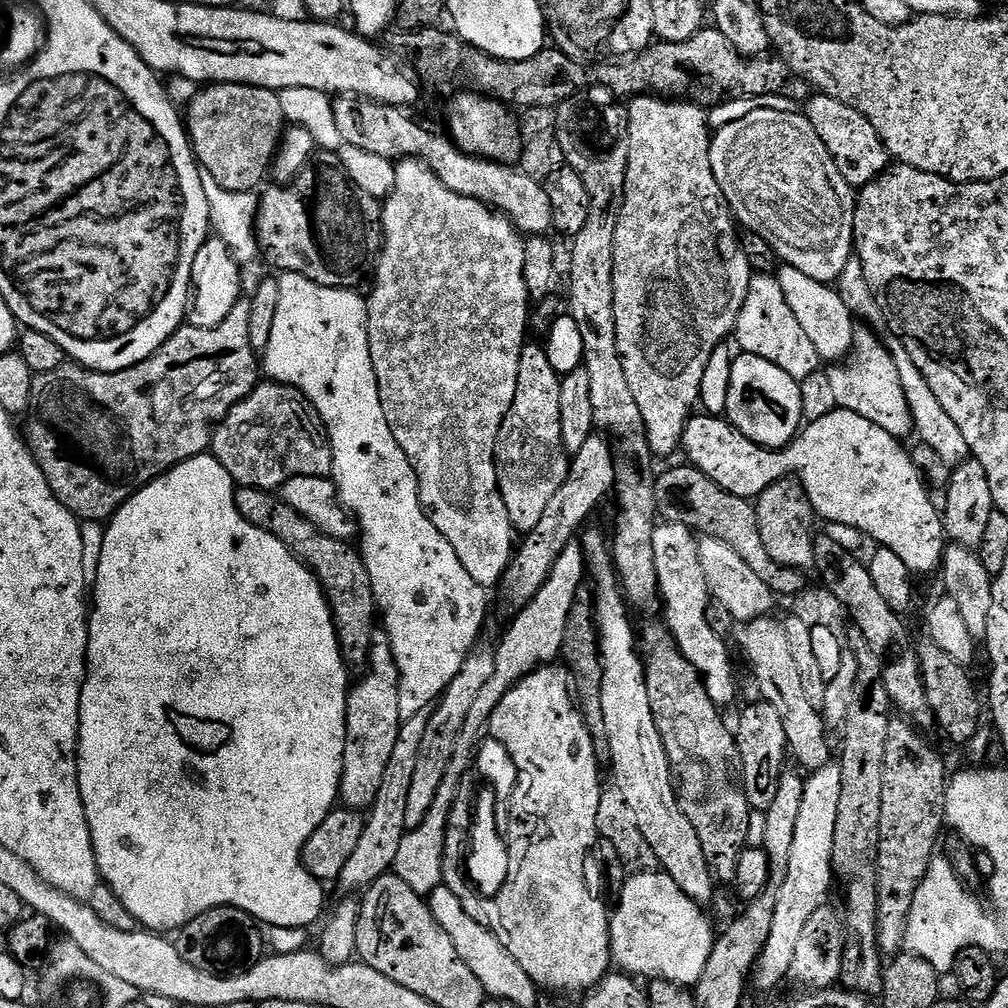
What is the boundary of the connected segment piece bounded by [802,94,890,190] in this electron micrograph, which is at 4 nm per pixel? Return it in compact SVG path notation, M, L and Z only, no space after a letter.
M812 94L803 105L802 114L810 126L814 126L818 138L822 138L826 150L830 150L830 158L834 158L840 177L853 189L859 190L870 181L877 180L890 167L890 157L878 130L874 130L858 110L846 106L846 102L838 102L823 94Z

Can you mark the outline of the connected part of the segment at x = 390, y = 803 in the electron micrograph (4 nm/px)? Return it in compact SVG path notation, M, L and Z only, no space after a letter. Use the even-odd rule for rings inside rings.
M427 715L415 716L401 723L394 755L391 756L390 762L386 762L378 798L372 803L372 807L367 809L362 838L358 840L354 854L350 854L350 862L346 862L346 866L342 866L340 871L338 884L348 891L345 893L359 893L373 884L378 877L387 876L392 872L394 858L398 858L398 846L402 846L402 838L405 832L409 831L406 822L406 801L410 795L410 785L414 782L414 770L418 770L418 758L424 749L427 729Z

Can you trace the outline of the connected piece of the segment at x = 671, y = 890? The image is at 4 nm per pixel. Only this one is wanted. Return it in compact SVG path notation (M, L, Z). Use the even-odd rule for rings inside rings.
M663 870L656 872L640 872L637 876L629 875L624 881L624 888L618 894L620 900L616 909L610 912L610 950L613 965L621 973L633 978L648 976L649 981L670 980L681 986L694 986L702 978L706 970L706 962L712 953L713 944L717 943L717 933L712 933L712 924L701 905L695 904L682 890L678 890L678 882L670 878Z

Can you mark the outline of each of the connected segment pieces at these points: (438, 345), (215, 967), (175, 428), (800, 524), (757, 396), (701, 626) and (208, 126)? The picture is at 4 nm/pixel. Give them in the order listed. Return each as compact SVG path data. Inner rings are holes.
M419 158L401 160L396 164L392 192L382 204L382 247L374 265L372 297L369 295L366 300L370 358L374 362L374 374L378 378L382 414L386 414L386 422L390 422L390 434L394 434L394 442L398 442L406 458L410 458L410 466L414 466L420 501L430 522L434 522L438 534L442 534L442 538L446 538L446 542L454 546L454 554L458 554L458 562L466 566L466 574L470 574L470 578L474 578L474 582L478 582L485 590L492 590L495 584L497 587L501 583L514 553L514 529L510 514L506 514L506 502L502 502L496 477L496 439L518 390L518 362L526 343L524 335L530 332L530 297L525 279L522 278L524 242L525 237L517 232L507 216L474 198L466 198L462 194L454 194L454 190L446 190L446 186L442 186L440 179Z
M215 908L206 910L206 914L198 914L198 918L179 928L174 943L178 954L182 954L190 966L198 966L198 970L219 976L240 976L266 955L261 925L250 914L237 908Z
M241 298L226 314L226 318L218 326L213 328L194 328L181 326L175 334L169 338L163 346L150 358L138 362L121 372L93 372L90 368L83 368L75 362L65 362L58 366L58 370L50 370L50 374L36 376L32 381L32 401L26 413L28 420L28 436L26 432L26 443L32 452L32 457L38 462L42 474L46 474L46 482L50 490L81 521L104 522L111 518L122 505L130 499L138 490L142 490L152 480L169 472L175 464L186 462L195 456L203 456L211 449L212 433L216 431L216 425L226 418L226 414L238 402L242 402L249 396L258 383L258 354L250 346L249 324L251 299Z
M785 478L772 484L755 501L754 511L758 518L758 530L766 554L784 568L811 569L814 565L814 532L804 520L813 519L810 502L804 498L804 490L795 479Z
M740 354L733 359L730 394L726 419L746 438L764 448L787 448L805 423L802 408L801 381L790 378L786 370L778 370L766 358Z
M671 522L657 523L654 530L654 566L657 570L658 586L660 587L659 599L664 600L663 623L667 624L669 632L676 640L676 645L682 654L694 666L694 670L704 681L706 694L718 706L732 704L736 700L736 672L732 669L732 656L728 653L725 637L714 634L710 625L706 623L706 606L709 602L706 574L702 574L702 564L698 558L698 538L686 524L673 524Z
M209 84L201 87L197 91L196 95L188 101L186 105L186 131L188 133L188 139L192 146L192 154L196 157L197 165L206 173L207 179L213 180L213 182L219 186L219 188L225 188L231 192L250 192L259 189L261 185L265 183L266 177L269 175L272 162L276 159L276 150L280 147L280 137L284 135L286 131L286 121L282 114L282 102L279 95L271 88L255 88L252 84Z

